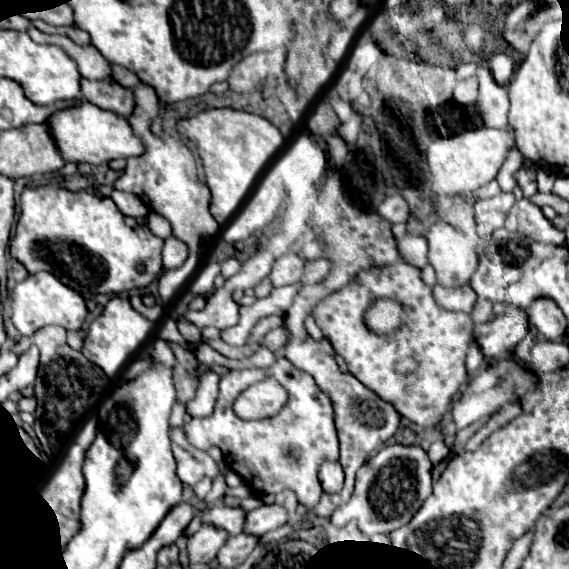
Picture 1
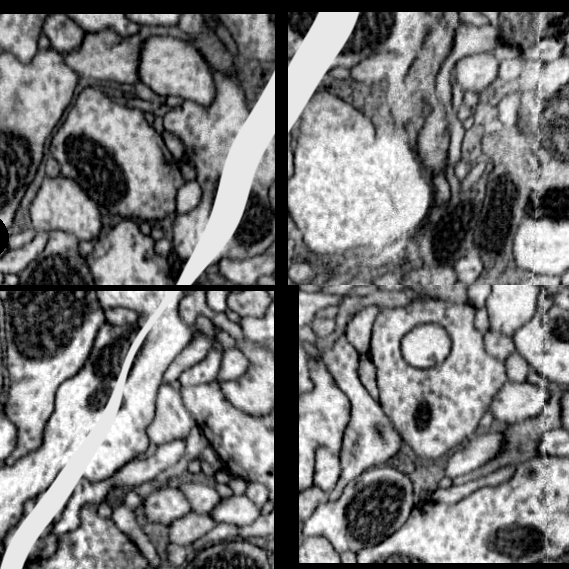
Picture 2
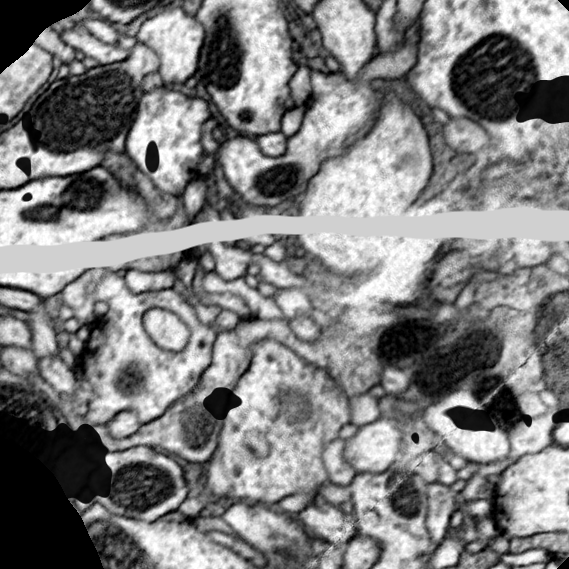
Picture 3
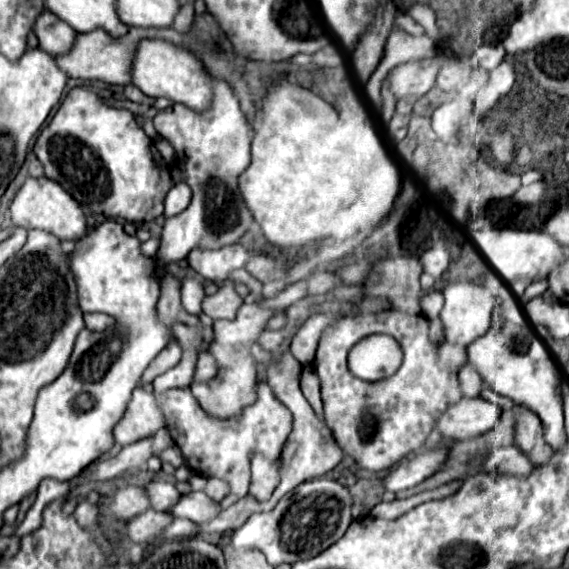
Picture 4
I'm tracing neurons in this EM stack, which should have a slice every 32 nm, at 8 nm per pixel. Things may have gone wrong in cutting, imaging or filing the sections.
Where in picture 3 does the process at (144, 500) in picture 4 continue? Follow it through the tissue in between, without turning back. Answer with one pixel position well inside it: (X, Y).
(7, 330)

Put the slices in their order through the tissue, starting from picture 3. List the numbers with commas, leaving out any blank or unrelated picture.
3, 1, 2, 4

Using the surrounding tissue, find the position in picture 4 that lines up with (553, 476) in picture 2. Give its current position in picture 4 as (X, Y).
(501, 491)

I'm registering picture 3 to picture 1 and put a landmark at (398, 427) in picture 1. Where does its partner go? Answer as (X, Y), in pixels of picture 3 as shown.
(198, 463)

